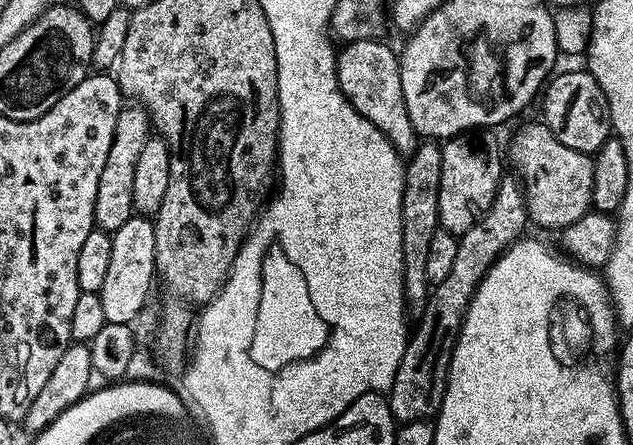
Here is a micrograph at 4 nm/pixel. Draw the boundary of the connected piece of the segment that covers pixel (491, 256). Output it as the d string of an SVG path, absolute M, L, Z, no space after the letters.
M504 176L499 180L499 188L491 207L473 224L473 228L469 228L459 238L453 269L443 282L432 289L427 308L420 317L423 319L410 335L405 356L401 356L397 376L389 391L391 411L396 423L422 422L438 415L447 391L451 353L455 350L455 341L459 338L459 329L463 326L463 318L467 315L471 297L475 295L479 282L487 275L487 269L499 259L499 255L524 237L526 230L523 229L526 226L529 226L529 219L523 184L518 177Z

